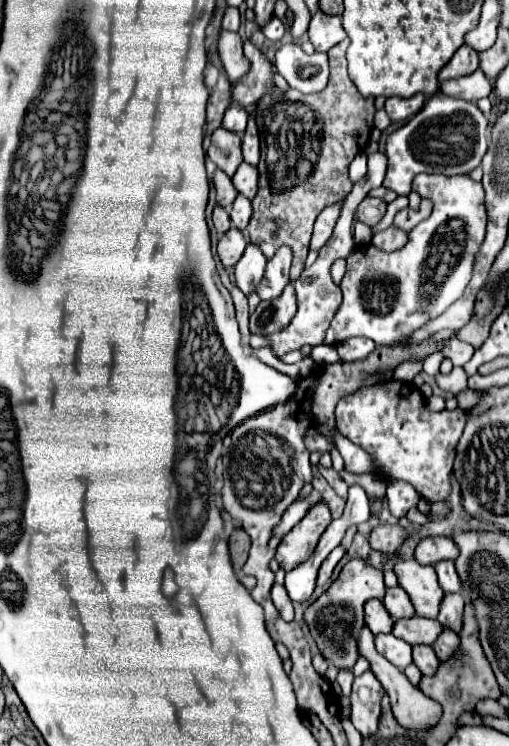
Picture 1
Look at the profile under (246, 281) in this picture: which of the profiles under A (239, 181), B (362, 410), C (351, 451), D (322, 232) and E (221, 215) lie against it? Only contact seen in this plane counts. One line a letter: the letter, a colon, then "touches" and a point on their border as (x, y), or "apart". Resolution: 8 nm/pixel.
A: apart
B: apart
C: apart
D: apart
E: apart

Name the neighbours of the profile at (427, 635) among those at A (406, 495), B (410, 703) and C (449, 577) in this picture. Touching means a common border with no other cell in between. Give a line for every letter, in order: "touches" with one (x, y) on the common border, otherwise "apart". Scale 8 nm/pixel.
A: apart
B: apart
C: apart

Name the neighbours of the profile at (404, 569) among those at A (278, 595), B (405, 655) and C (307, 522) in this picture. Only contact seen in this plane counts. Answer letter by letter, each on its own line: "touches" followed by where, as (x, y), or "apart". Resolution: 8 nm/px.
A: apart
B: apart
C: apart

